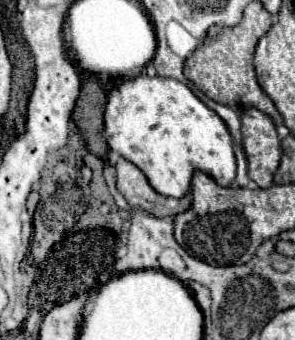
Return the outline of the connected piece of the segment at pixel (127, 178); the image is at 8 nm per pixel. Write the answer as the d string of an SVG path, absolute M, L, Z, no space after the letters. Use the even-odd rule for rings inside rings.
M120 157L116 161L116 187L126 197L126 201L142 211L148 211L156 217L178 215L190 207L192 197L186 195L182 199L172 199L156 193L148 183L146 175L128 159Z

